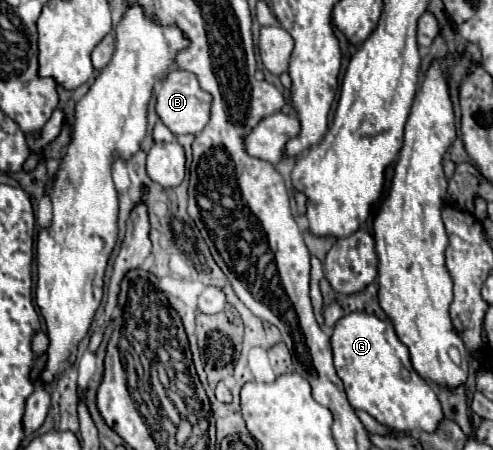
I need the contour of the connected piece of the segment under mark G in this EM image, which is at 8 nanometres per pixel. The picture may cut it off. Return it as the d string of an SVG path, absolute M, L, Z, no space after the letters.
M350 313L342 317L330 337L336 373L344 383L354 409L364 409L378 423L396 431L434 433L442 423L442 407L434 389L416 375L408 347L400 343L390 321L380 321L370 313Z

